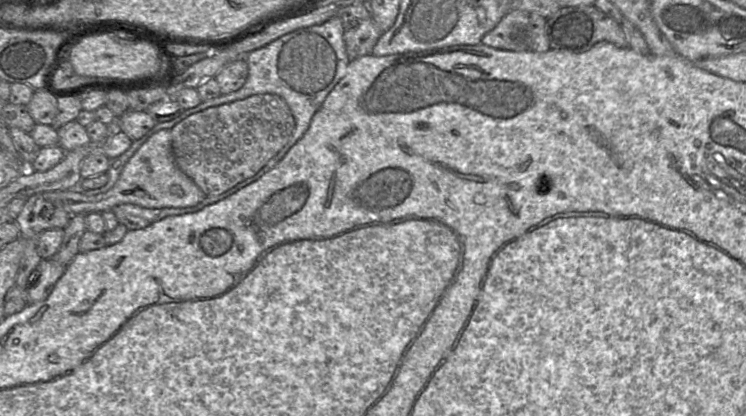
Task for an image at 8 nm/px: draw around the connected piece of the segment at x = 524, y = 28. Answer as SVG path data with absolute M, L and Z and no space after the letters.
M510 10L499 23L481 39L481 43L509 51L526 51L529 48L529 13Z

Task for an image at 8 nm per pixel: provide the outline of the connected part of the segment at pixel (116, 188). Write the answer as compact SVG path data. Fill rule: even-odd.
M171 130L152 135L125 164L117 182L105 193L86 195L80 189L43 192L43 197L55 201L70 214L103 213L120 204L145 208L185 208L202 202L206 195L177 166L171 145Z

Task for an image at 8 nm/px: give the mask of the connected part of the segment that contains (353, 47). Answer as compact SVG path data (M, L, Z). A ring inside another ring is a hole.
M371 17L345 31L344 41L349 62L356 58L371 54L381 35L382 31Z

